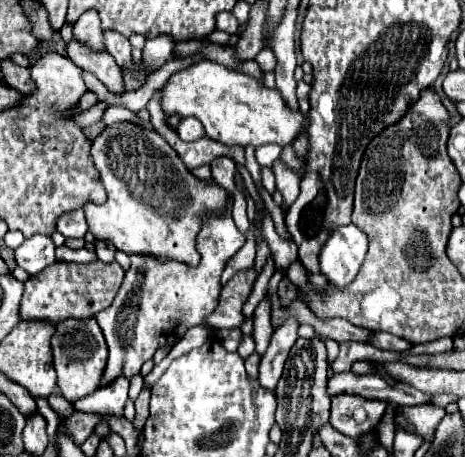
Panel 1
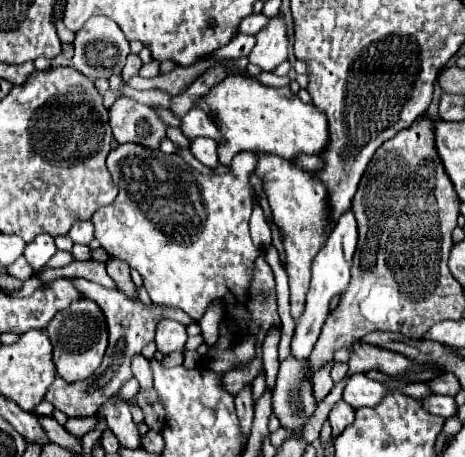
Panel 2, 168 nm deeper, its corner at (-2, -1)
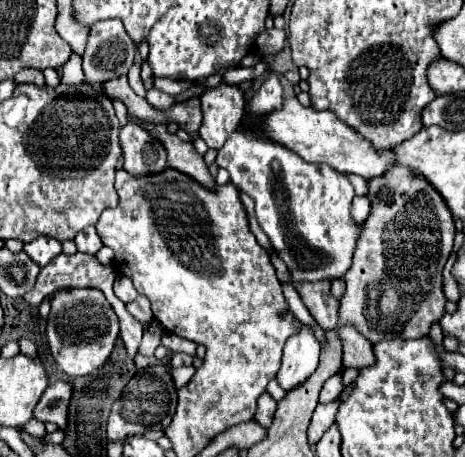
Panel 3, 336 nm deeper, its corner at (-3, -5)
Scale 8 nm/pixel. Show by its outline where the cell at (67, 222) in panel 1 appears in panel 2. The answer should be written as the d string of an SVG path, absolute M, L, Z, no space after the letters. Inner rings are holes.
M78 222L72 226L72 230L68 232L68 236L74 240L74 244L90 244L90 240L94 238L94 226L92 222Z

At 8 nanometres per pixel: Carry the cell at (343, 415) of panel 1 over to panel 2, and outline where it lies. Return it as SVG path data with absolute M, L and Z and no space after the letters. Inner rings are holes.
M340 400L332 412L330 412L330 424L332 424L332 438L336 438L338 434L342 434L342 430L354 422L354 408L350 404L346 404L344 400Z

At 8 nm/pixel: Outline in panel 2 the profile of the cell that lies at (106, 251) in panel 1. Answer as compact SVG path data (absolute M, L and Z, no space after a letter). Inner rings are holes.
M110 258L106 262L106 270L108 270L108 276L116 282L116 288L120 292L124 292L130 300L138 300L138 290L134 286L134 282L130 280L130 266L126 262Z

